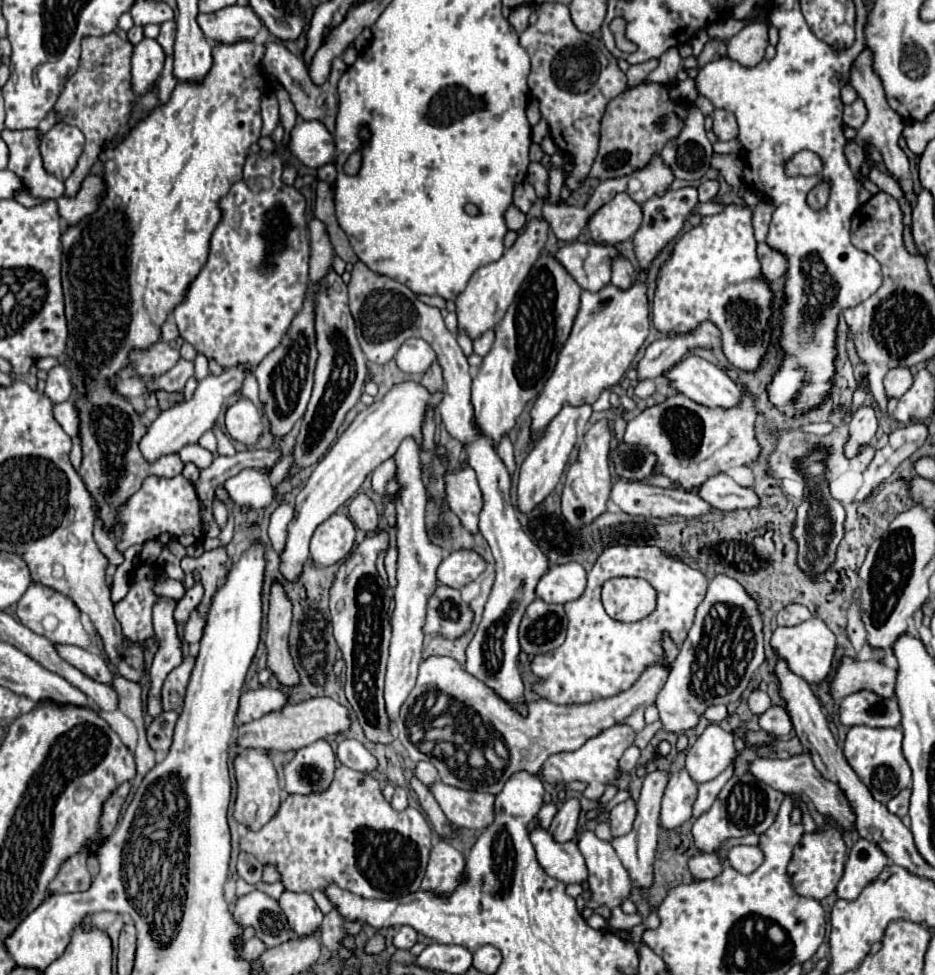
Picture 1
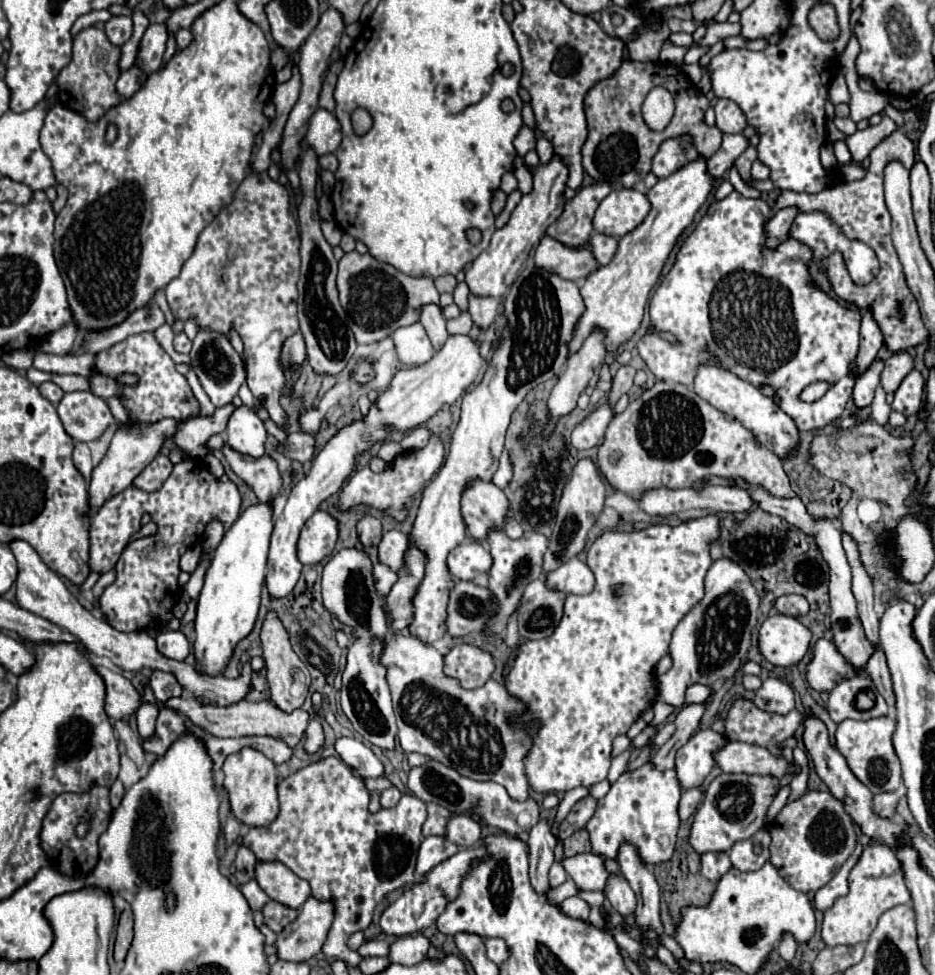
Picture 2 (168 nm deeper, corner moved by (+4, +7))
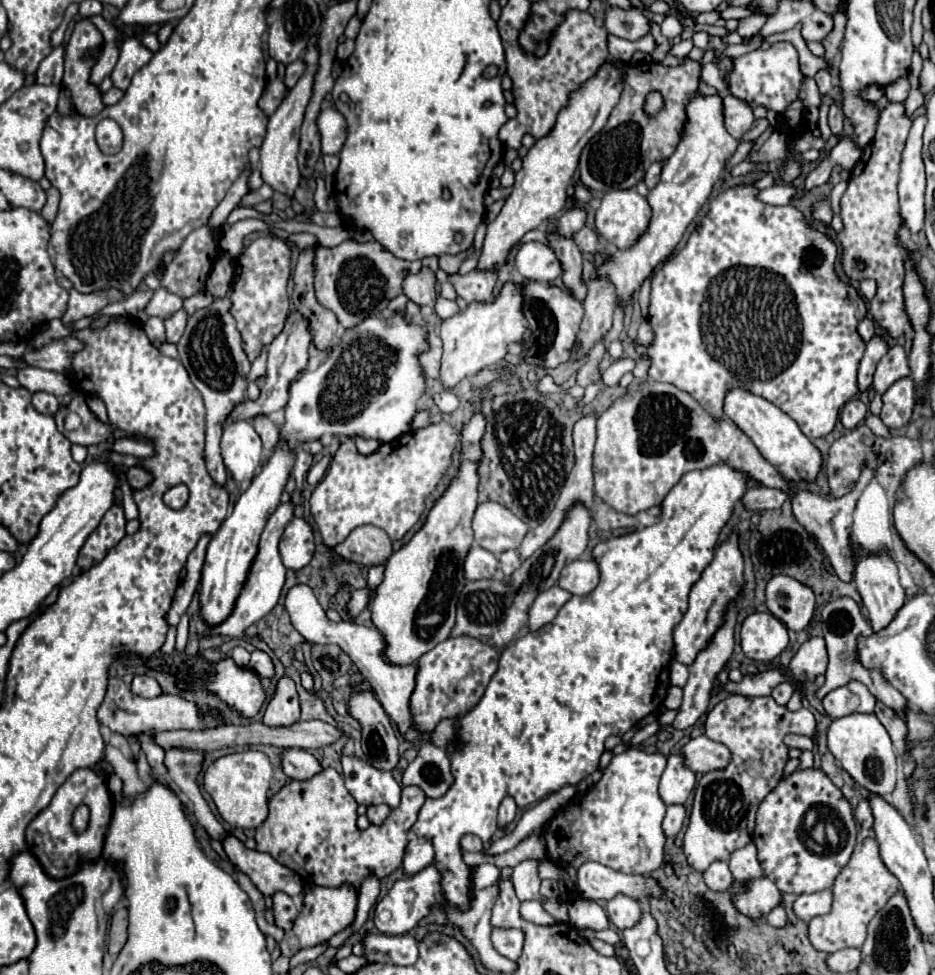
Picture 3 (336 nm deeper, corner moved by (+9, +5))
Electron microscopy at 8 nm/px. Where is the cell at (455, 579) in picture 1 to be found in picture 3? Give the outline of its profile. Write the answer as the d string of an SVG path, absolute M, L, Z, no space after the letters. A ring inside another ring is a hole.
M474 543L464 561L466 579L492 579L496 569L498 569L496 555Z

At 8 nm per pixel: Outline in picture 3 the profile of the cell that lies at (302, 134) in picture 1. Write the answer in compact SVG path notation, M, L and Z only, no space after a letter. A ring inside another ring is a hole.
M324 107L318 115L318 129L322 133L322 153L336 155L344 145L344 137L348 135L348 125L344 115L334 107Z

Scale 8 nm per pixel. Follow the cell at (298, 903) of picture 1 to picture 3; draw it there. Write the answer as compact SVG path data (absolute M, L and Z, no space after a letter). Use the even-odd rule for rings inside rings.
M226 835L222 839L222 845L236 871L246 873L266 897L274 895L276 891L284 891L290 897L302 893L304 889L302 877L274 861L268 853L246 849L244 843L234 835Z

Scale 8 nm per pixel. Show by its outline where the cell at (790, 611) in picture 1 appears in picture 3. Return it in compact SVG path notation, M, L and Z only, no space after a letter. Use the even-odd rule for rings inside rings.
M776 575L766 585L766 607L792 631L802 631L810 623L814 603L812 589L788 575Z

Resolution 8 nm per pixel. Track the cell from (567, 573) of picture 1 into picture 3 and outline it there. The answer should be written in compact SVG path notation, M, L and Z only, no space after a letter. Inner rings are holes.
M576 559L562 569L558 585L572 595L588 595L600 581L600 569L594 559Z

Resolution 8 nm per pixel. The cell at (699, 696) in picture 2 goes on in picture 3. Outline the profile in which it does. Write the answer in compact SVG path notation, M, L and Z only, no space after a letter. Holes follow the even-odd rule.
M672 661L672 665L670 665L670 683L678 685L678 687L684 687L686 681L688 681L688 669L680 661Z

